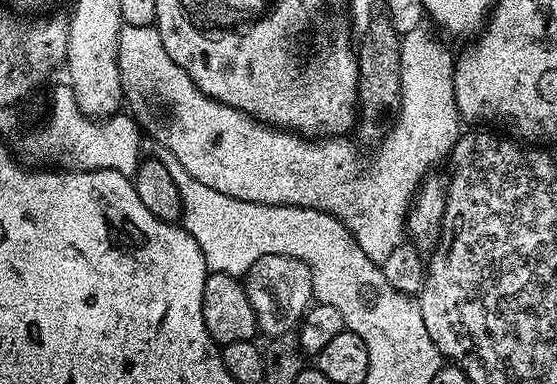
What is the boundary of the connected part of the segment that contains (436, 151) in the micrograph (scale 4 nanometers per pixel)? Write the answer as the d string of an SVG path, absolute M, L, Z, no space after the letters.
M123 24L118 35L118 60L126 60L130 95L125 99L138 107L139 117L148 115L158 100L166 107L170 117L164 145L193 178L242 202L324 211L341 220L364 254L382 265L407 239L406 218L415 192L433 169L430 167L453 152L460 135L454 94L456 56L445 52L433 34L423 24L400 38L400 110L371 156L354 156L355 141L346 136L299 136L259 124L240 110L205 96L187 72L168 58L153 25Z

